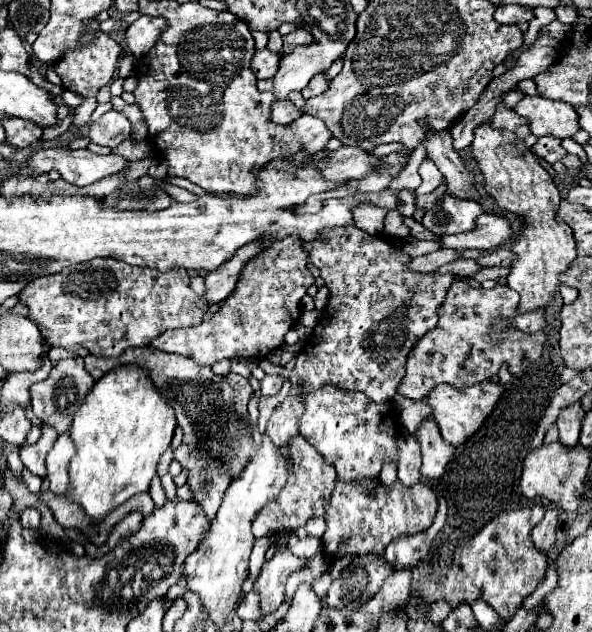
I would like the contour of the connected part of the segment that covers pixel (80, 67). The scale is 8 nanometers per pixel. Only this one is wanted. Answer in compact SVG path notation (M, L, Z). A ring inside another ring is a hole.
M91 20L91 22L85 26L85 32L87 32L87 30L93 30L93 32L97 34L97 38L93 40L93 44L89 44L89 46L85 46L85 48L81 48L81 46L73 48L73 50L69 50L69 52L77 52L77 54L71 54L69 58L63 58L63 60L57 62L57 74L59 74L59 78L63 80L63 88L65 88L65 90L71 90L71 92L75 92L75 94L79 94L79 96L82 96L84 99L83 103L76 108L73 119L73 125L78 128L89 122L93 111L98 105L95 94L97 94L97 90L99 90L101 86L109 84L109 80L111 80L111 76L113 76L113 72L115 72L115 64L117 64L117 60L119 60L119 56L121 56L121 46L119 46L113 38L109 38L107 34L99 32L99 22L97 22L97 20Z

